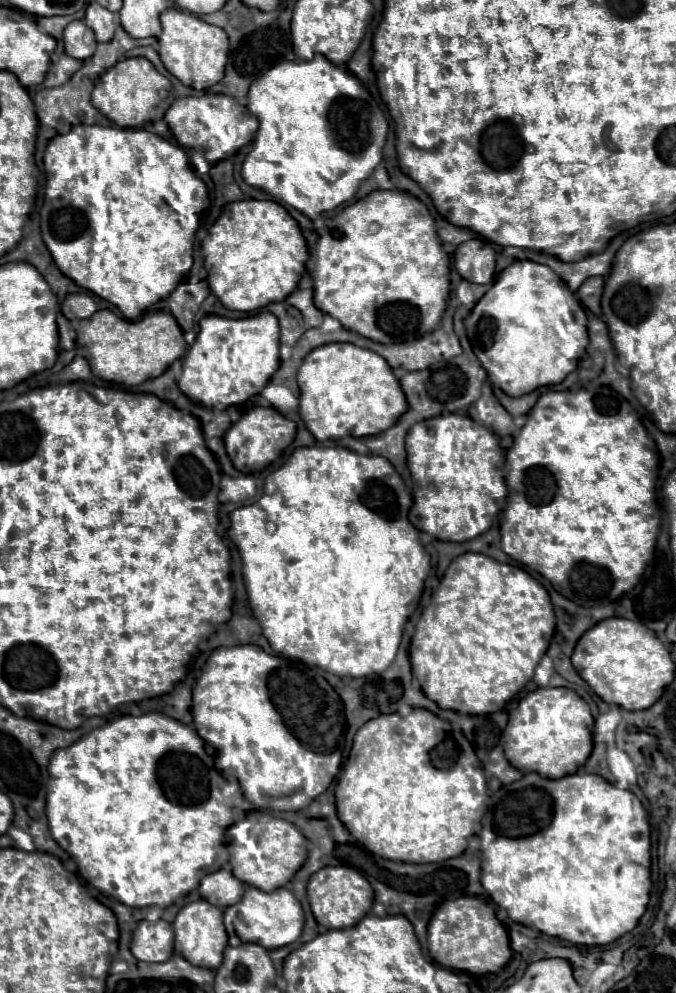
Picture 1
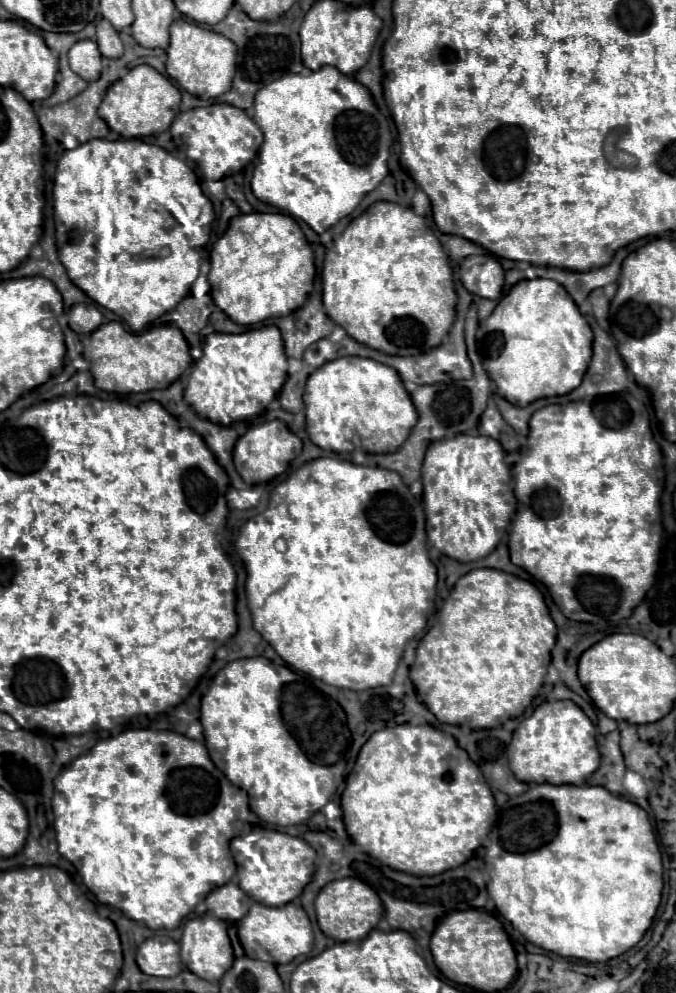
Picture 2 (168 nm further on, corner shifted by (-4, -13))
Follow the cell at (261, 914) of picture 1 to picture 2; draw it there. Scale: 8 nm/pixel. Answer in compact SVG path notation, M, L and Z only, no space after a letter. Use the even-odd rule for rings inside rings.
M253 903L251 911L239 921L237 935L247 957L271 963L289 963L297 955L309 953L313 947L313 929L309 917L303 907L295 903L287 903L283 907Z

